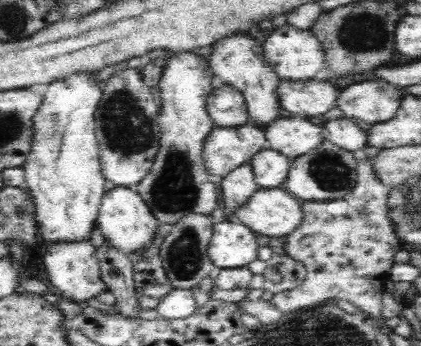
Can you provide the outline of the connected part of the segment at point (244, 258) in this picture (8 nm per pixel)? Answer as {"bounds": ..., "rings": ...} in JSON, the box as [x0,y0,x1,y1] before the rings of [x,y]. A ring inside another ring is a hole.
{"bounds":[207,218,258,269],"rings":[[[227,218],[213,225],[207,254],[221,269],[235,269],[258,259],[257,234],[243,222]]]}

